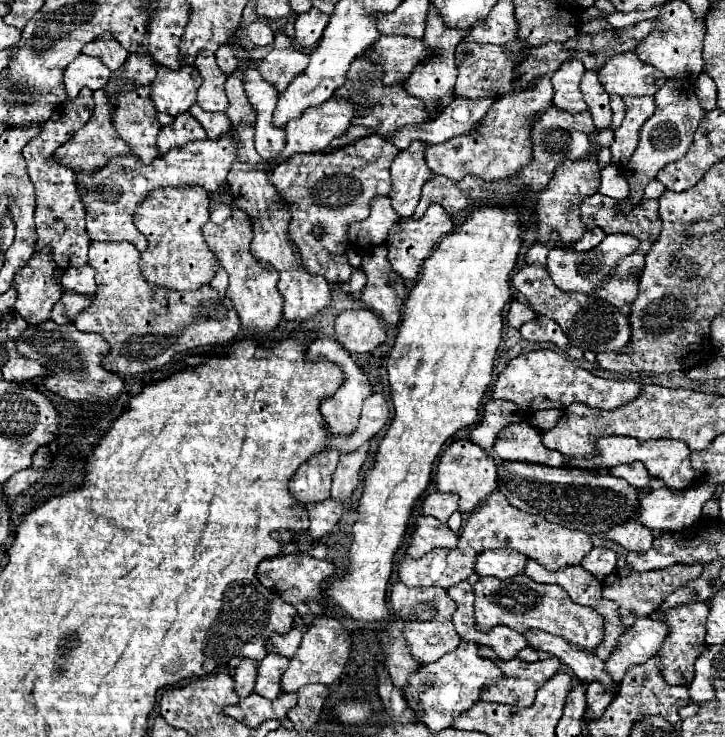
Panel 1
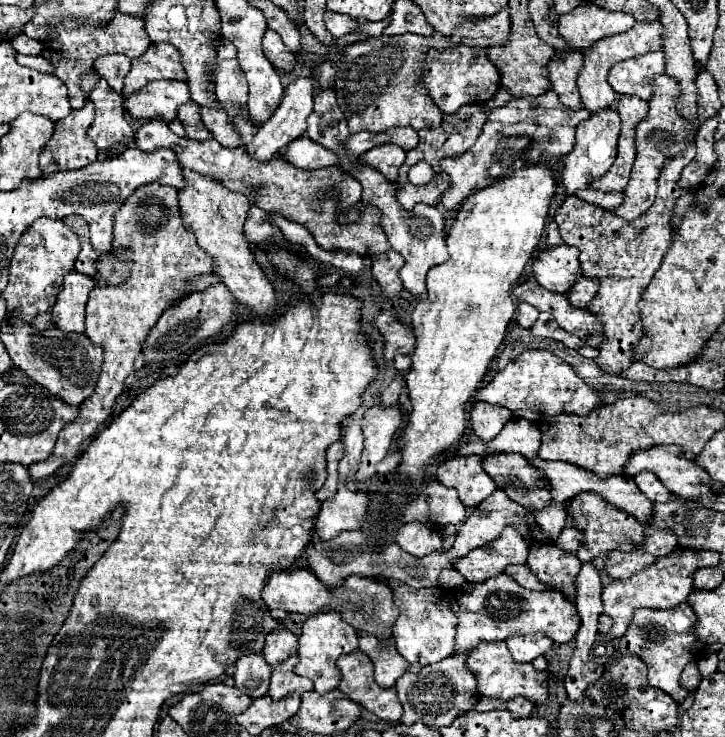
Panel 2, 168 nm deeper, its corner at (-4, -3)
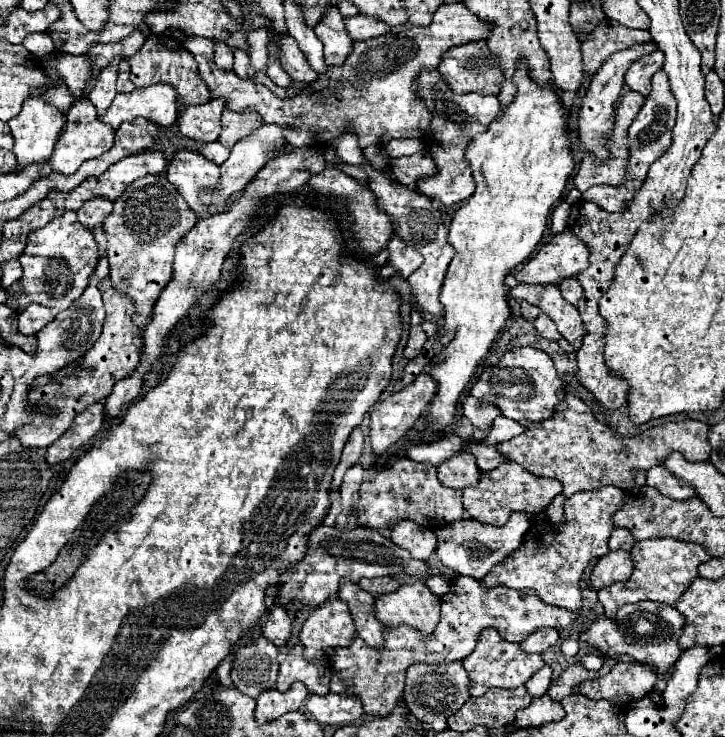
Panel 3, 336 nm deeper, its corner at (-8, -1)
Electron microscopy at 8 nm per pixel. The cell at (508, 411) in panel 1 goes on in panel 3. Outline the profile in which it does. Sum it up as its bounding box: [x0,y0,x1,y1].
[461,395,501,429]

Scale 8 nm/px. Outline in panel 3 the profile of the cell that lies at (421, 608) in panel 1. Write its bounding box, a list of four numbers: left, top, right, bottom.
[375,581,439,635]

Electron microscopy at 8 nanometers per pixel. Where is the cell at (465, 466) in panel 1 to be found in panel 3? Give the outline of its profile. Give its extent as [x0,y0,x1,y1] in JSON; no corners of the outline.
[437,453,479,489]

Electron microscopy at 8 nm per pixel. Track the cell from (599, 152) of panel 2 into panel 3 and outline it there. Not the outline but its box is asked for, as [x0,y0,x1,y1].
[579,41,657,159]

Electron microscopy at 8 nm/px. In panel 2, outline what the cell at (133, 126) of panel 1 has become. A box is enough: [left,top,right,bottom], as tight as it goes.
[135,119,391,257]

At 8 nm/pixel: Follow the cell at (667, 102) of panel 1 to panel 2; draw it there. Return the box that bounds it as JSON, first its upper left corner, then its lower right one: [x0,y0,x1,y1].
[613,75,695,221]

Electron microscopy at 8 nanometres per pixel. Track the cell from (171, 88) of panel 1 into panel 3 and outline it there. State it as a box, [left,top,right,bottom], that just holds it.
[99,85,177,129]

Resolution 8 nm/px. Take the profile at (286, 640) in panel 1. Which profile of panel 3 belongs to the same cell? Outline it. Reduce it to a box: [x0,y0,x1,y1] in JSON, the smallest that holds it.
[263,603,291,647]

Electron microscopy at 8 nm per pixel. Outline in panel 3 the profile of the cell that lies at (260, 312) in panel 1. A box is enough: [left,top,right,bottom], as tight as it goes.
[167,147,231,219]

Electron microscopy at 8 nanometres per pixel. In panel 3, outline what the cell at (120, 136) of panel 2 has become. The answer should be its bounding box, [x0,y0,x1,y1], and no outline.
[87,55,123,113]

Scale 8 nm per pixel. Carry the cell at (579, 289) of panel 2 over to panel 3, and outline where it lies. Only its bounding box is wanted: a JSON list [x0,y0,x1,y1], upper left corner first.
[559,279,583,305]

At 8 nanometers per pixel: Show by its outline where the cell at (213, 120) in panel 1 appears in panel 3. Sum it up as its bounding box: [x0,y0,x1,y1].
[219,109,263,147]

